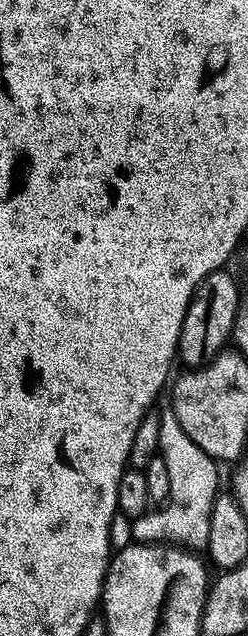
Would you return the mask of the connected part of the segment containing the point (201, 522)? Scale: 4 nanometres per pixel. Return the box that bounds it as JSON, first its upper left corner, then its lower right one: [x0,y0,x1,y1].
[132,406,219,550]

